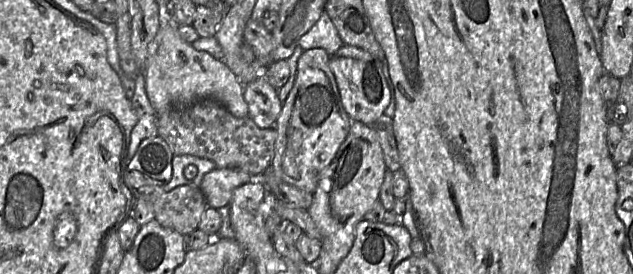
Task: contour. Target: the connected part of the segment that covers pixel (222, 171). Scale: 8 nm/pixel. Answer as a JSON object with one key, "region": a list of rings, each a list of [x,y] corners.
{"region":[[[215,168],[206,173],[199,189],[208,206],[218,209],[229,205],[235,188],[254,180],[237,168]]]}

